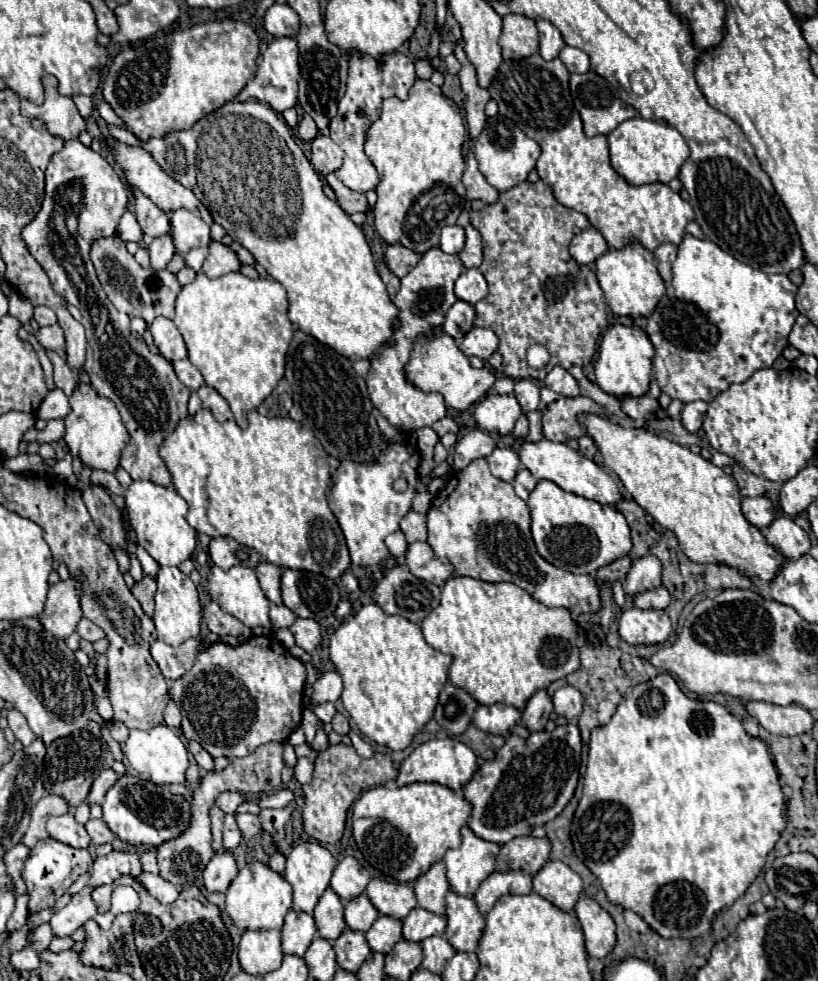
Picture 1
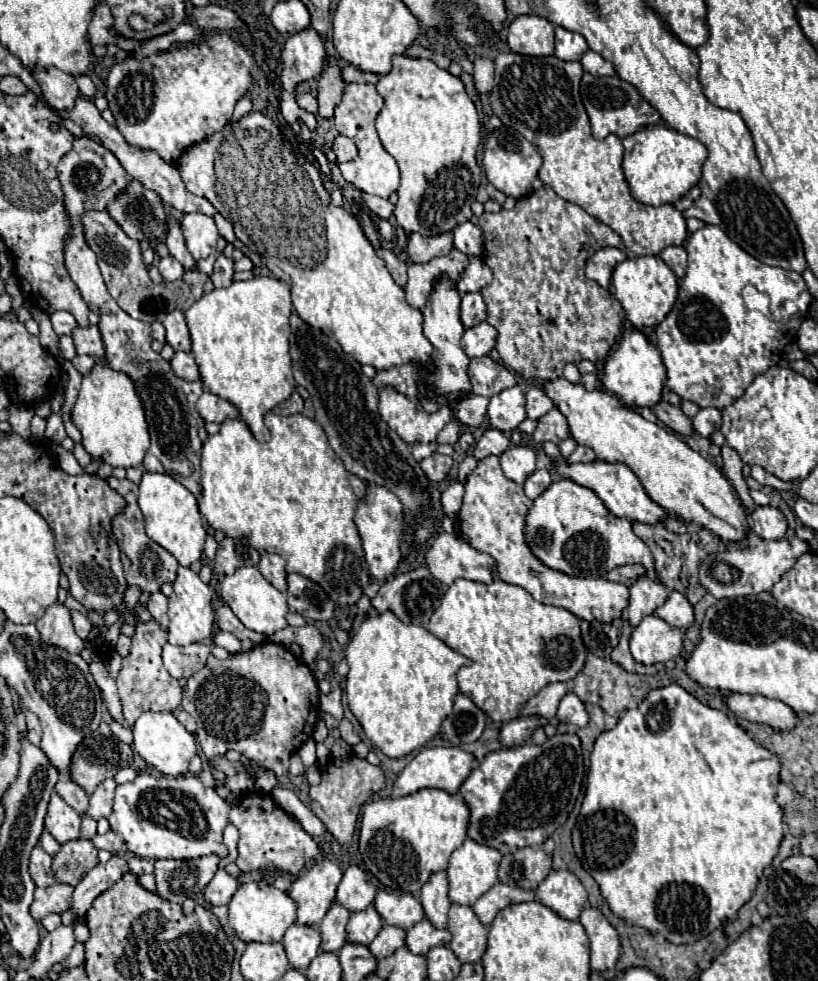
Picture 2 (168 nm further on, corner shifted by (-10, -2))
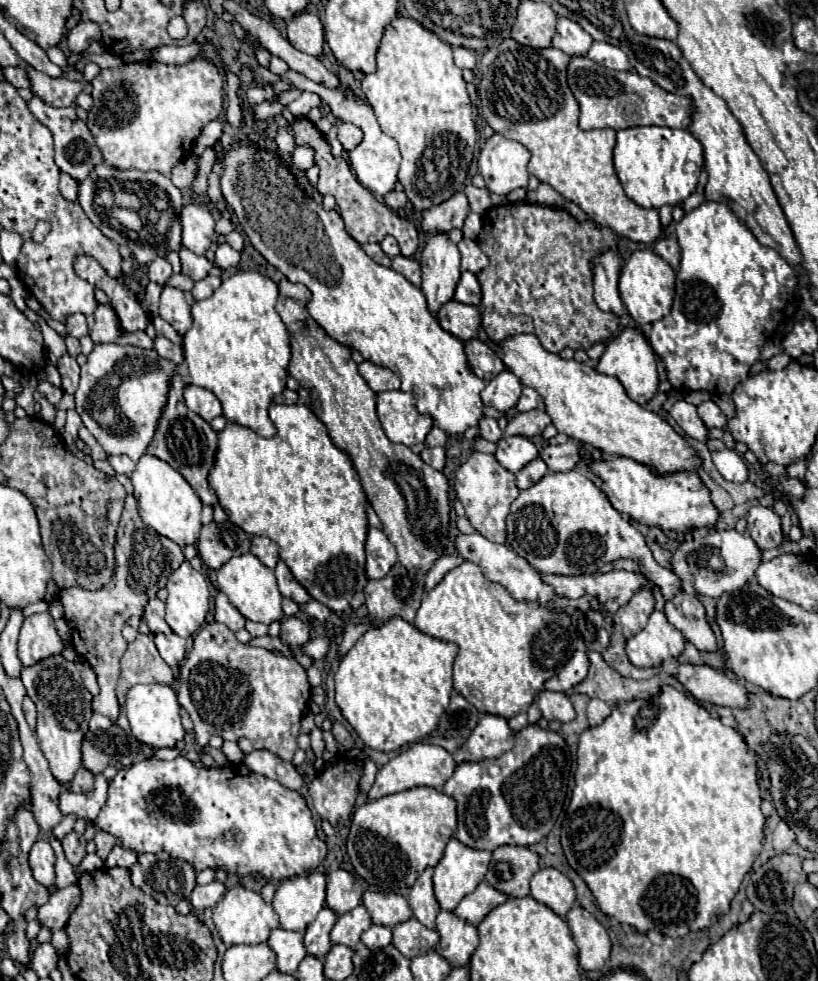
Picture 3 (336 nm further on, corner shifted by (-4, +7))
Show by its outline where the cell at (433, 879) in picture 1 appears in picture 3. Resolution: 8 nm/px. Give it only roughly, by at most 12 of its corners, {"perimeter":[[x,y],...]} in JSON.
{"perimeter":[[426,868],[408,902],[414,918],[426,928],[436,926],[440,904],[434,896],[432,874]]}

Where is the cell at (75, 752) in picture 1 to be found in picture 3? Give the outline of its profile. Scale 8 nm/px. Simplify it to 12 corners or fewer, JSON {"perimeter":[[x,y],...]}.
{"perimeter":[[118,726],[88,730],[82,766],[100,774],[150,758],[144,746]]}

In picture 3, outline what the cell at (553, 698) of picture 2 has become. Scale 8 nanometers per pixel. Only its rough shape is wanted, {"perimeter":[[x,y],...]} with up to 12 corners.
{"perimeter":[[576,652],[544,690],[568,692],[588,672],[586,652]]}

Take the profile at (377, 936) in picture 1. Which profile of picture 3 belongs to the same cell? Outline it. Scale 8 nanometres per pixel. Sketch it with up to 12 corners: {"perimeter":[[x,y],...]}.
{"perimeter":[[372,924],[362,942],[374,950],[392,942],[392,928]]}

